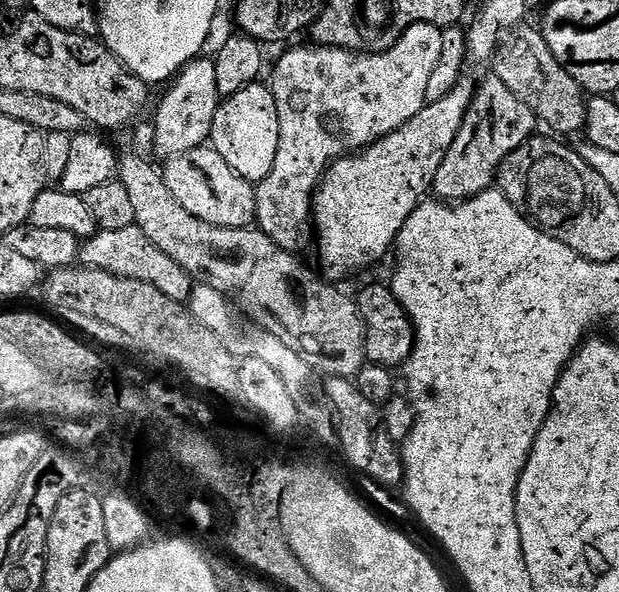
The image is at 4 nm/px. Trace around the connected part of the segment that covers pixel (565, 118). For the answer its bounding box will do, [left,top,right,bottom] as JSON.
[491,25,586,136]

